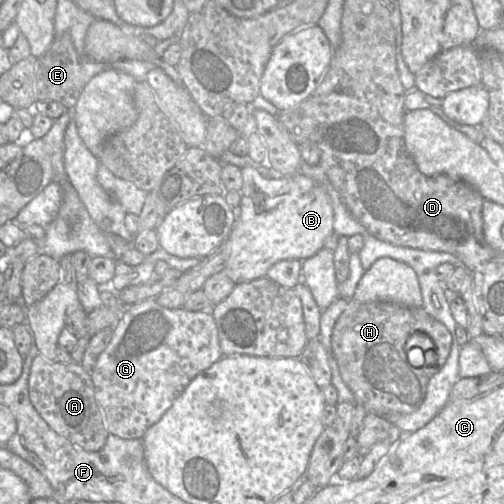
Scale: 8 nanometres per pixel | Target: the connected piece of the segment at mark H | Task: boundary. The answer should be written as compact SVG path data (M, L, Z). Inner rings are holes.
M350 299L334 325L331 348L341 378L353 393L356 405L362 405L369 413L386 416L389 413L409 414L420 407L425 399L430 378L448 359L452 339L453 336L447 327L429 315L422 307L406 307L386 301L361 302ZM414 332L425 333L433 340L436 354L433 366L415 367L409 363L404 345Z

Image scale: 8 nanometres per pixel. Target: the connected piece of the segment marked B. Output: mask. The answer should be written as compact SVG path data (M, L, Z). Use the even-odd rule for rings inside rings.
M253 166L242 168L243 185L240 191L240 216L227 237L227 259L223 269L235 283L264 277L267 270L281 260L303 261L324 248L325 240L334 233L334 211L330 196L318 182L301 172L280 178L267 178Z

